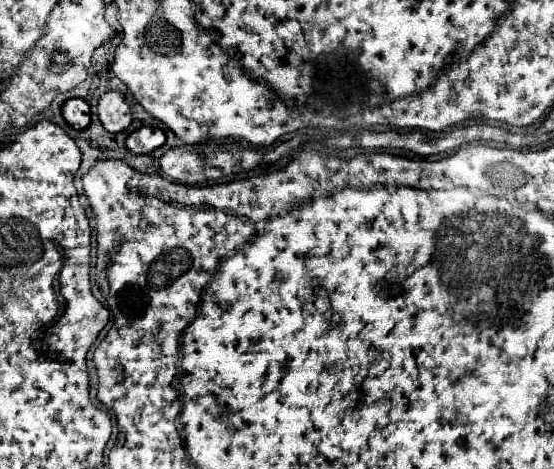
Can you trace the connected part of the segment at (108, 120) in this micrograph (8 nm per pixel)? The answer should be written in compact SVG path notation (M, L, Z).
M108 91L98 99L98 119L110 133L124 131L132 123L130 107L118 91Z

